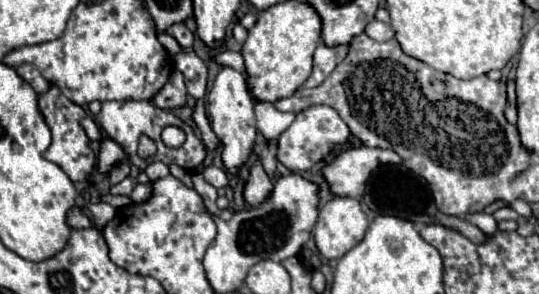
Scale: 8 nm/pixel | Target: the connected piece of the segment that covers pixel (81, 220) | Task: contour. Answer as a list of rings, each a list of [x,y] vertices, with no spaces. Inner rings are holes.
[[[74,207],[74,209],[68,213],[68,223],[70,223],[70,227],[74,227],[74,229],[90,227],[90,219],[88,219],[78,207]]]

